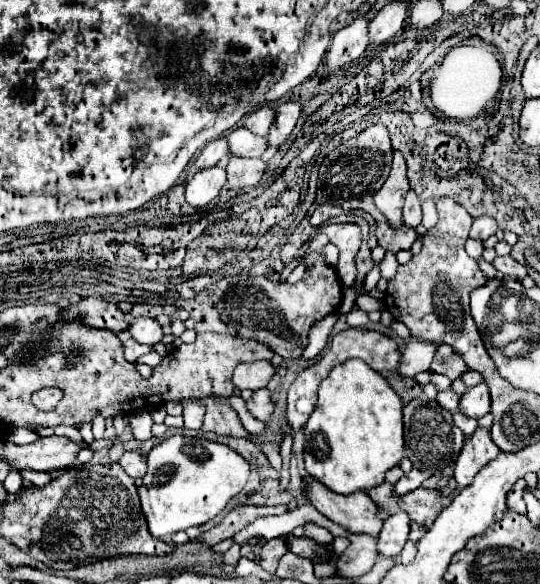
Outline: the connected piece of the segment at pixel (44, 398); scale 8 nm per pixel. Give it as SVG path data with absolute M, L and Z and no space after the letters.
M47 387L47 389L41 389L41 391L33 393L31 401L33 401L33 405L37 405L39 409L53 409L53 407L59 403L61 397L63 397L63 395L61 395L59 389Z

